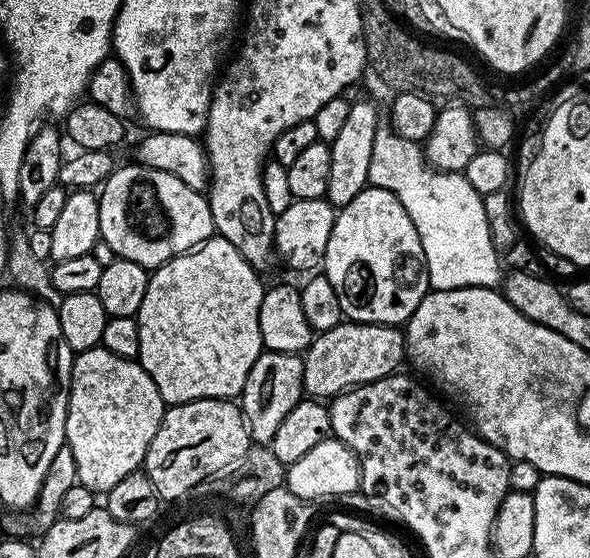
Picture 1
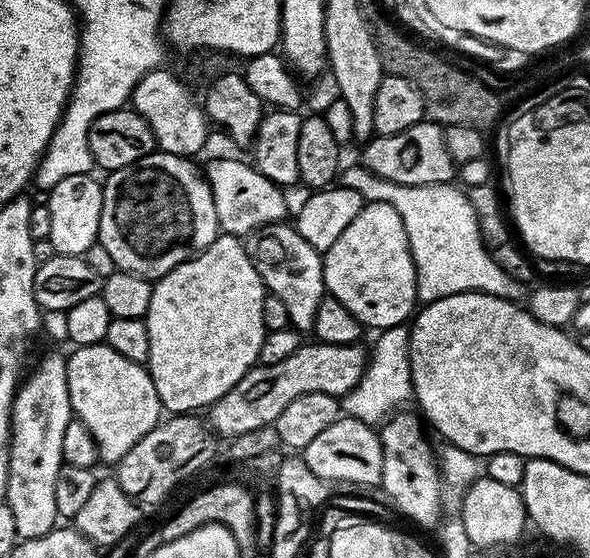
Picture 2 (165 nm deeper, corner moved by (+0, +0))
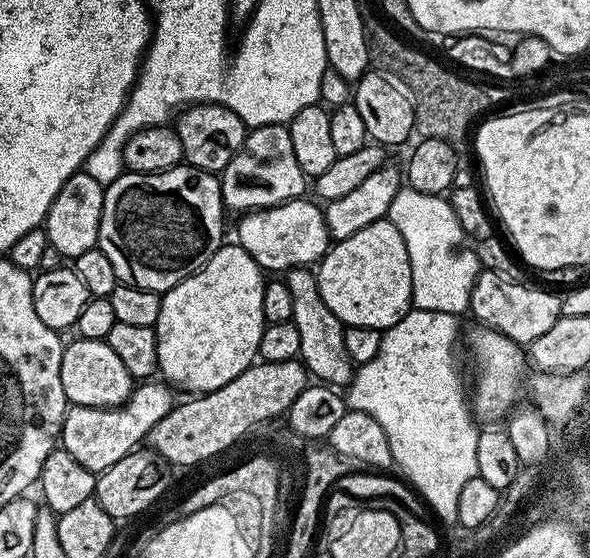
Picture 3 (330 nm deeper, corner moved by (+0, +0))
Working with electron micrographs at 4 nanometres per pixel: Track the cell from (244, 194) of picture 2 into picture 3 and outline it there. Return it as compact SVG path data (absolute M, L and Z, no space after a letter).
M301 198L287 200L273 208L245 212L239 217L240 225L236 228L235 239L247 250L250 258L254 258L258 267L268 274L284 274L294 268L315 265L324 259L330 247L324 209L319 203L316 204L311 204L308 198Z

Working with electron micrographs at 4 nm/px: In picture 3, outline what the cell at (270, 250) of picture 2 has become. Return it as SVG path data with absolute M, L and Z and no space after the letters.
M294 268L287 273L286 283L290 290L290 299L294 302L294 314L291 321L298 326L299 359L305 368L319 383L329 386L347 386L351 383L354 365L350 354L346 354L345 325L322 302L322 294L318 290L315 271L308 268Z

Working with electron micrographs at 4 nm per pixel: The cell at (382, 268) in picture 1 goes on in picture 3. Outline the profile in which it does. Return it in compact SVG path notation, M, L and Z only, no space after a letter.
M387 218L370 222L358 234L335 241L315 269L322 302L334 310L345 326L370 326L385 330L394 326L412 303L412 271L406 242Z

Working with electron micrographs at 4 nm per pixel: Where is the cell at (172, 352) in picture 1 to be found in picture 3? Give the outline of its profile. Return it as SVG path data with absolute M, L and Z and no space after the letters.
M225 242L197 272L163 293L155 326L159 375L173 389L185 388L188 394L203 394L226 386L238 378L238 374L251 368L257 359L258 342L262 342L262 330L266 323L262 314L265 283L265 273L254 262L254 258L250 258L247 250L239 242Z

